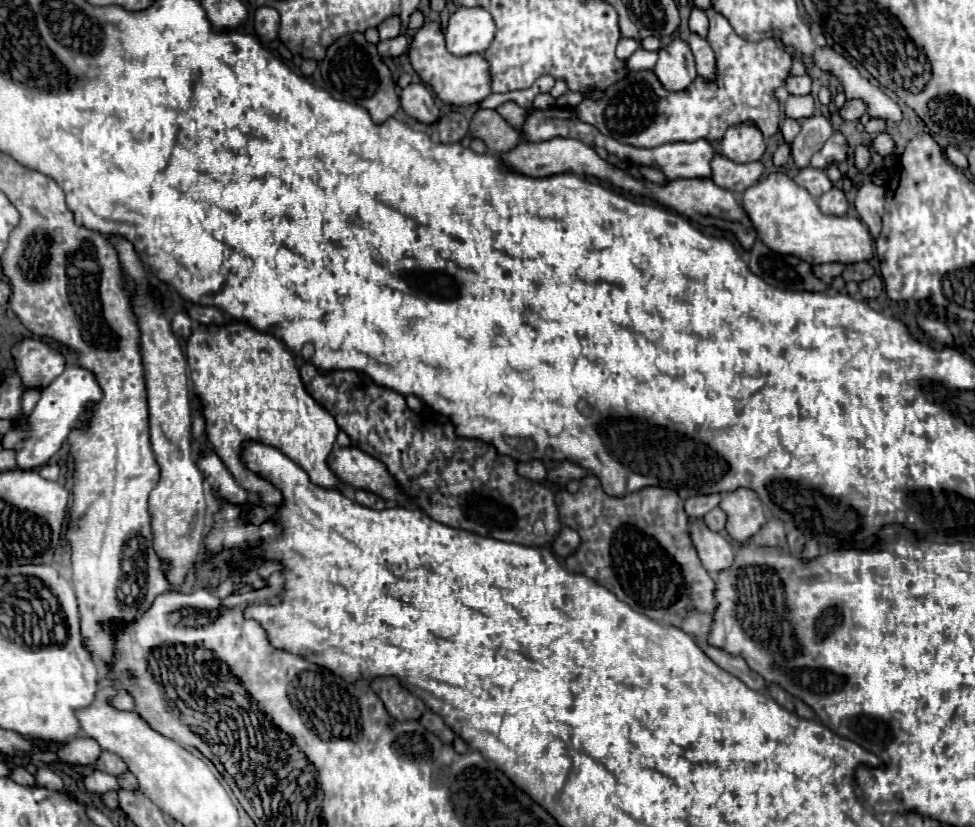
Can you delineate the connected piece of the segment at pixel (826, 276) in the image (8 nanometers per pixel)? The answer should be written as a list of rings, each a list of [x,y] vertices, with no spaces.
[[[832,262],[832,264],[820,264],[820,266],[814,266],[814,274],[822,280],[822,282],[826,282],[826,284],[830,284],[832,282],[832,278],[836,278],[836,276],[840,276],[842,272],[844,272],[844,264],[838,264],[838,262]]]

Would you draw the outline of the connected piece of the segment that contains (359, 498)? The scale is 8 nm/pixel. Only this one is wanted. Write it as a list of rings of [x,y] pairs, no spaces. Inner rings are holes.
[[[356,490],[356,502],[364,504],[364,506],[368,506],[368,508],[374,508],[374,510],[386,508],[386,502],[384,502],[380,496],[376,496],[376,494],[372,494],[372,492],[366,492],[366,490]]]

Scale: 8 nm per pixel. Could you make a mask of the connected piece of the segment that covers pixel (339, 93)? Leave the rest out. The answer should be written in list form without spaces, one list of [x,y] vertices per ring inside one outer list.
[[[350,32],[330,44],[330,48],[326,50],[326,58],[320,62],[320,72],[324,78],[324,88],[334,98],[364,106],[376,124],[394,116],[400,106],[390,68],[380,58],[376,46],[366,42],[362,32]]]

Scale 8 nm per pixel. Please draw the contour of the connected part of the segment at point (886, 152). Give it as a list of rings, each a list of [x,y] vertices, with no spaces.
[[[882,132],[882,134],[874,136],[872,142],[870,142],[870,150],[876,152],[878,156],[882,156],[882,158],[892,156],[894,154],[894,148],[896,148],[896,142],[892,140],[892,136],[888,132]]]

